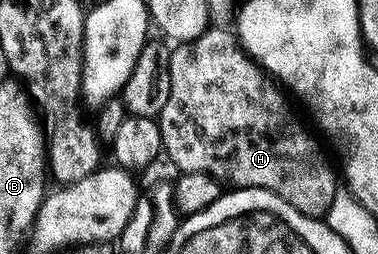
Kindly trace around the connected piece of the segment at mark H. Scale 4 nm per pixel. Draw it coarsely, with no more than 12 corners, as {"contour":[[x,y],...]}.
{"contour":[[225,28],[171,48],[163,154],[303,215],[338,190]]}

